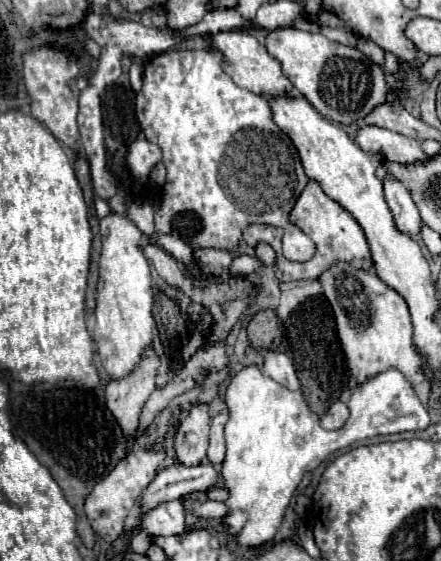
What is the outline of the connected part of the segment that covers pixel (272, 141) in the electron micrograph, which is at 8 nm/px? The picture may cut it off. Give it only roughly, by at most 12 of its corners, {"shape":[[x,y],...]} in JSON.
{"shape":[[211,50],[147,60],[155,230],[193,248],[289,226],[309,180],[267,98]]}

